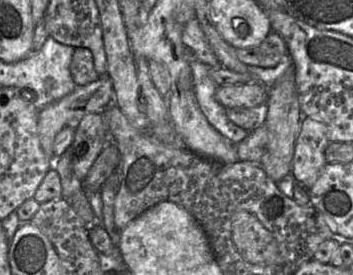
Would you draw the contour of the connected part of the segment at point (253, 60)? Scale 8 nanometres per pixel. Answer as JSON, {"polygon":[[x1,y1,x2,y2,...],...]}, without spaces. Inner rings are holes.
{"polygon":[[271,31,259,46,235,49,235,53,237,58,247,65,271,68,275,67,284,55,289,54,289,50,284,39]]}

